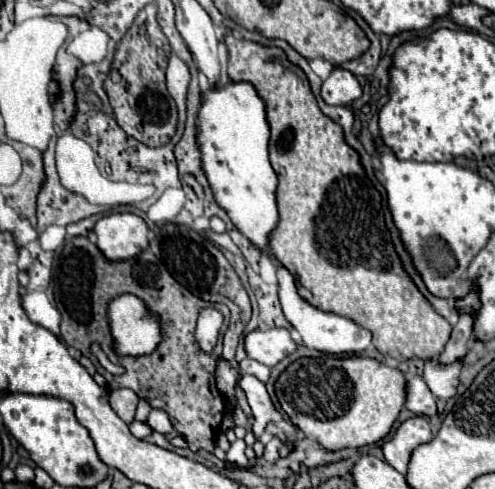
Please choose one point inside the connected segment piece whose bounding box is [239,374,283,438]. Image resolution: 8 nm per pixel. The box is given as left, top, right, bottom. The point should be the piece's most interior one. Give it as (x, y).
(262, 408)

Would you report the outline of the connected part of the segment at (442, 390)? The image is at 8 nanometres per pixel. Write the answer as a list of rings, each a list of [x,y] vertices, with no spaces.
[[[427,360],[425,362],[425,382],[431,388],[431,392],[437,398],[449,400],[451,396],[455,396],[457,386],[459,386],[459,372],[461,372],[463,362],[455,360],[451,364],[441,364],[439,360]]]

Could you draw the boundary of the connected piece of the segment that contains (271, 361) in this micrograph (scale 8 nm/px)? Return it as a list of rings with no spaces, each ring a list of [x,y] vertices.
[[[269,328],[269,330],[253,330],[245,338],[245,350],[247,356],[273,368],[283,358],[293,354],[297,350],[297,344],[293,342],[287,328]]]

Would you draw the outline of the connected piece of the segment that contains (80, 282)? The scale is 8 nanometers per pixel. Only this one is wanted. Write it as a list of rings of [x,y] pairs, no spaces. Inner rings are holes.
[[[77,236],[71,238],[69,242],[65,242],[63,252],[61,252],[61,260],[59,260],[59,270],[55,276],[55,304],[57,310],[61,312],[61,334],[67,342],[67,346],[73,346],[77,350],[81,350],[83,356],[87,356],[97,372],[107,380],[107,388],[109,390],[117,390],[117,388],[131,388],[139,398],[145,398],[153,408],[159,406],[169,414],[169,420],[173,424],[173,428],[185,438],[189,450],[199,452],[199,450],[207,450],[213,452],[215,446],[215,432],[219,432],[221,420],[225,416],[225,402],[221,392],[215,386],[215,368],[217,362],[221,358],[221,350],[213,352],[213,354],[203,354],[199,344],[195,342],[195,320],[201,308],[207,308],[209,304],[197,296],[193,296],[191,292],[187,292],[187,288],[183,288],[163,266],[161,260],[155,258],[155,254],[147,248],[143,250],[143,272],[141,272],[141,262],[139,258],[135,260],[125,260],[125,262],[109,262],[103,258],[101,250],[89,242],[89,238]],[[121,294],[135,294],[137,298],[141,298],[145,302],[145,306],[149,308],[151,314],[159,316],[161,322],[161,342],[157,346],[157,350],[153,354],[147,356],[119,356],[113,350],[113,336],[111,336],[111,328],[109,328],[109,318],[107,318],[107,308],[109,302]],[[91,342],[99,342],[101,348],[105,350],[105,354],[109,356],[111,362],[121,364],[125,368],[125,374],[121,376],[113,376],[109,374],[99,362],[97,358],[91,354],[89,346]]]

